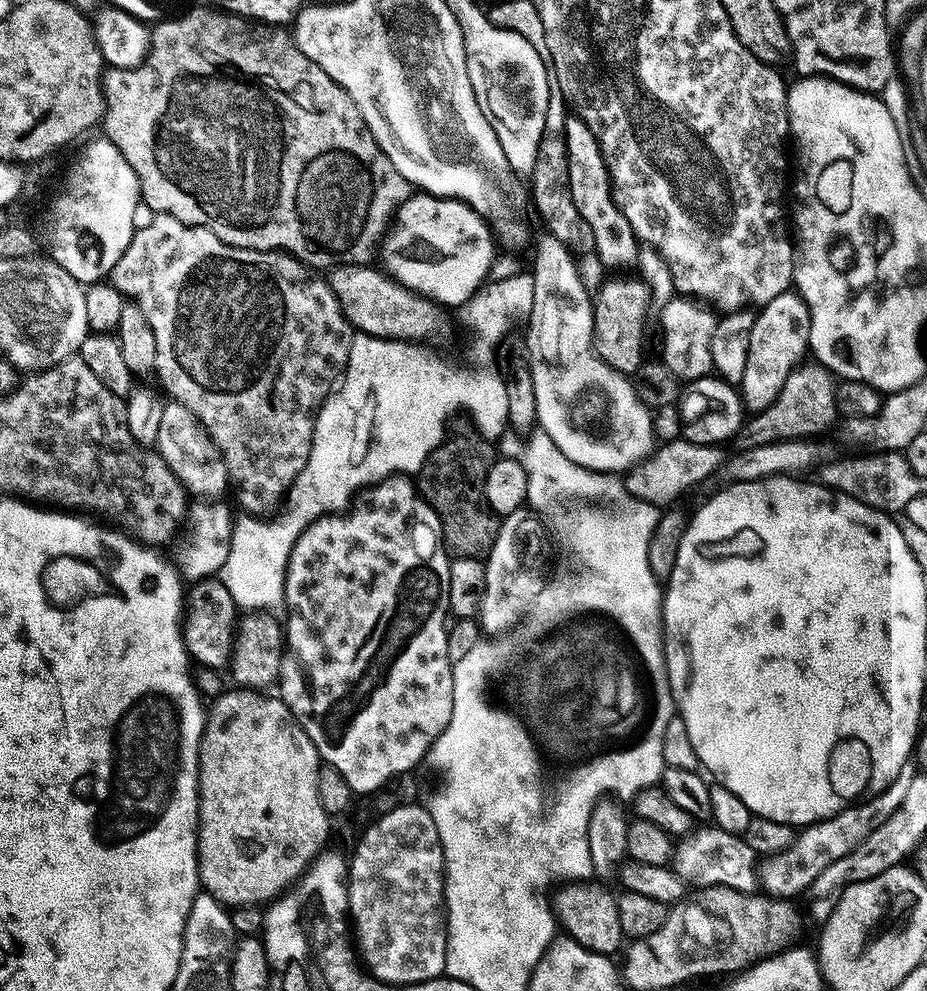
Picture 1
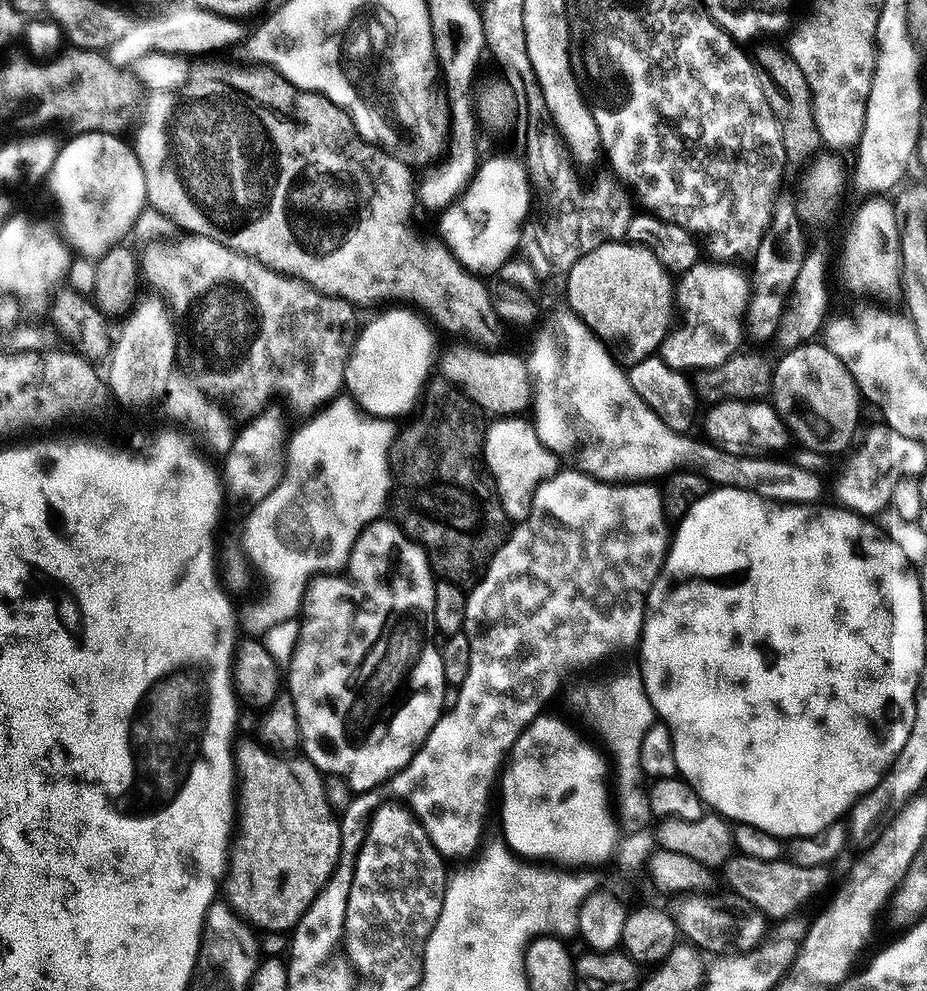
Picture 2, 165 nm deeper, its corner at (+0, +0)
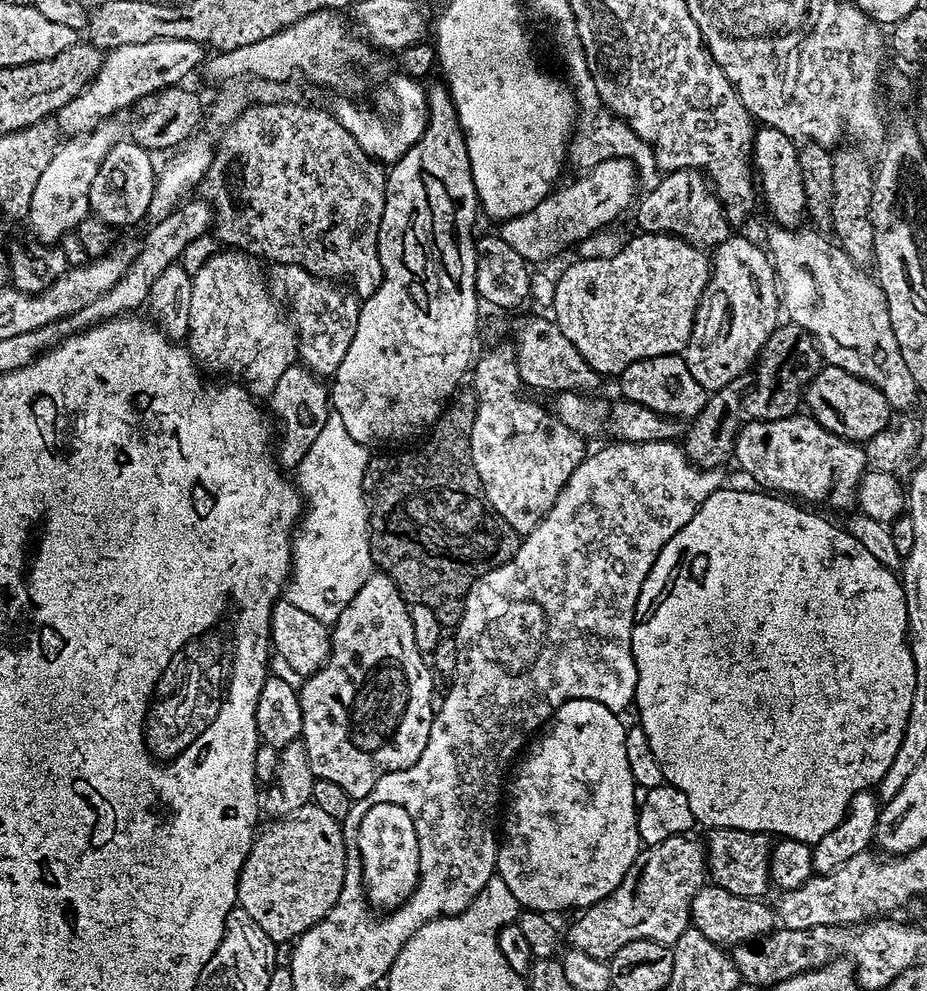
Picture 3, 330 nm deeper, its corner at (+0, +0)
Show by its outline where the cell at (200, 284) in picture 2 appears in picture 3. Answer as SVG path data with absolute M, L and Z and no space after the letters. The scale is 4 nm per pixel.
M296 264L287 265L281 272L284 273L280 276L280 284L288 291L292 312L296 315L294 327L298 333L299 359L317 376L331 377L338 370L342 358L346 358L346 350L358 322L361 301L347 287L314 277Z

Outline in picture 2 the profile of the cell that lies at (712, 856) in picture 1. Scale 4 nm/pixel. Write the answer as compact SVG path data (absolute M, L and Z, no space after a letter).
M733 854L723 865L722 873L728 879L728 884L748 904L753 904L757 913L765 917L784 918L789 915L791 908L802 903L807 896L812 895L816 888L820 888L828 880L827 867L807 868L793 864L787 858L779 860L759 860Z

